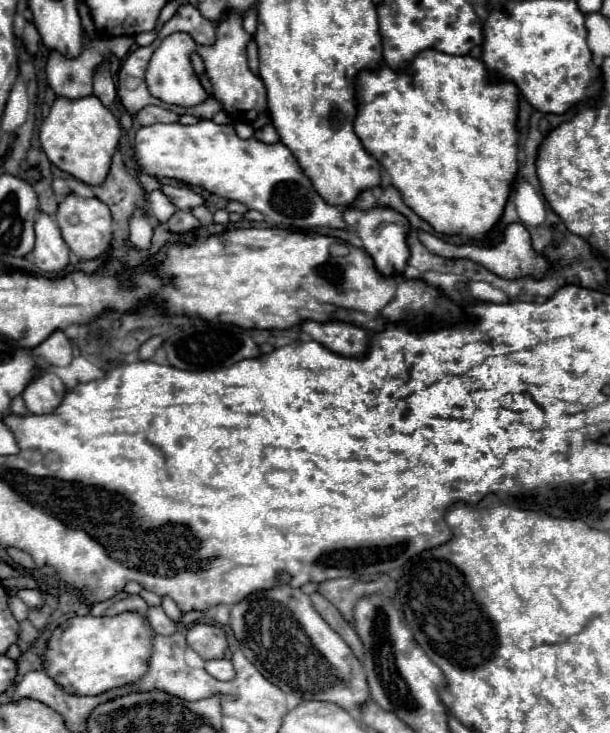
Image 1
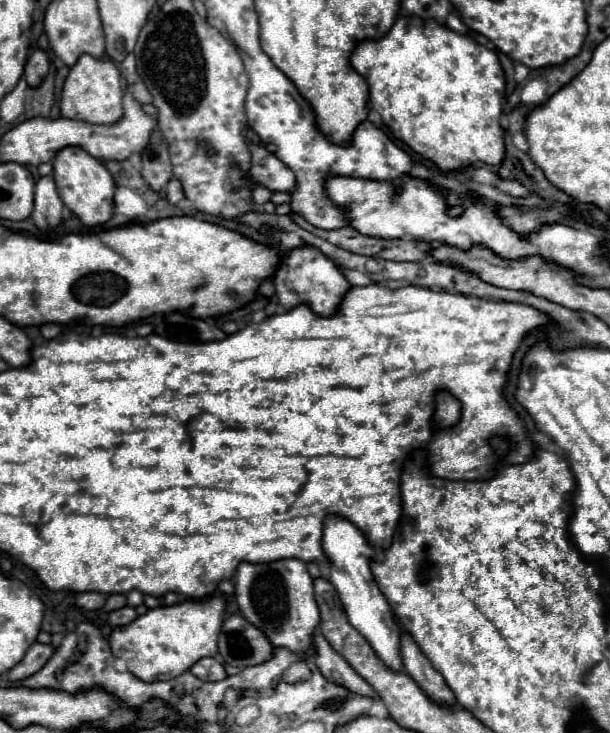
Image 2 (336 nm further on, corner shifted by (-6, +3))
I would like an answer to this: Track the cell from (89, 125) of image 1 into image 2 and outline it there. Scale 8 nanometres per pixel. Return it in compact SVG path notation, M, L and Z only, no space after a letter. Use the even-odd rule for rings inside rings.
M81 55L79 61L71 67L63 93L61 93L61 117L85 121L91 125L113 125L123 117L121 109L121 75L113 61L109 59L93 59L91 55Z

